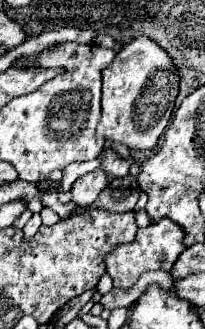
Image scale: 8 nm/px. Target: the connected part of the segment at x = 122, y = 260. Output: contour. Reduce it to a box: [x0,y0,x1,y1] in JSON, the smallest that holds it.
[106,219,186,289]

